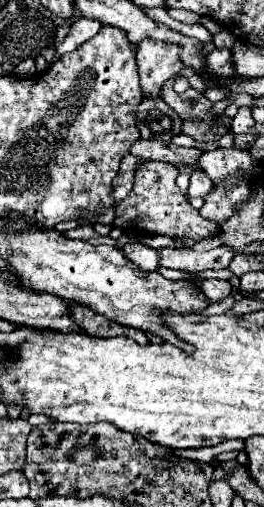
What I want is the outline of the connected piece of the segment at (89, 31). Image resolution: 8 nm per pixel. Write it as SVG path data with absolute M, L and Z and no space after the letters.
M78 17L78 19L72 23L70 33L64 37L64 41L62 41L60 45L56 45L56 51L54 51L52 59L46 61L46 69L48 69L50 65L54 65L54 61L58 61L58 57L62 57L62 55L78 49L84 41L92 39L92 37L100 31L100 27L102 27L102 25L98 25L96 21L90 21L90 19L86 19L86 17Z

